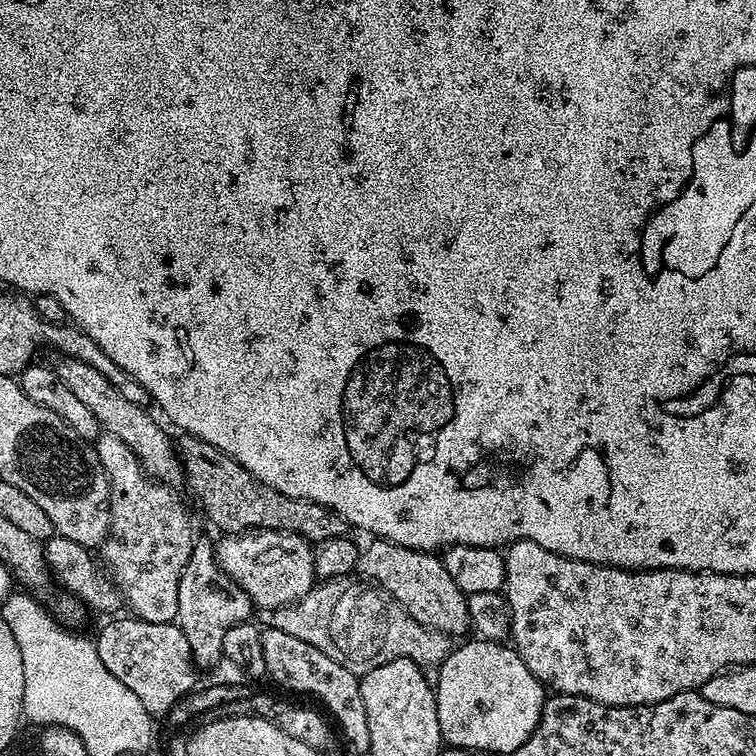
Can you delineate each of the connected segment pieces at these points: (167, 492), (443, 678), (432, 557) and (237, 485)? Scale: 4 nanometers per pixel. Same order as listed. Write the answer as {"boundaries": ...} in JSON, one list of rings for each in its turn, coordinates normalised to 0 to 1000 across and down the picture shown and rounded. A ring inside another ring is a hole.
{"boundaries":[[[[134,570],[132,578],[124,583],[130,601],[130,611],[135,611],[135,622],[143,634],[143,709],[138,713],[135,746],[153,779],[159,783],[160,795],[171,804],[173,813],[181,820],[226,825],[235,812],[235,765],[241,765],[241,754],[254,731],[257,708],[254,693],[249,689],[249,677],[243,667],[228,652],[224,642],[202,635],[192,626],[180,602],[151,574]]],[[[615,845],[610,857],[603,857],[599,862],[597,858],[589,866],[586,878],[579,884],[582,896],[574,899],[577,938],[586,983],[601,989],[638,992],[642,997],[675,997],[697,981],[712,960],[722,925],[721,906],[700,886],[696,876],[690,876],[681,856],[655,847],[623,845]]],[[[501,712],[487,718],[492,720],[483,718],[478,724],[471,745],[471,757],[478,763],[496,769],[512,787],[540,808],[542,817],[548,817],[558,828],[579,833],[593,844],[612,843],[612,836],[620,835],[619,788],[606,780],[606,775],[601,775],[601,765],[590,759],[590,749],[581,734],[526,722]]],[[[243,574],[239,578],[239,582],[235,582],[235,602],[242,639],[249,639],[255,659],[265,665],[265,672],[275,681],[276,690],[283,697],[292,698],[290,701],[292,705],[316,706],[347,698],[368,698],[377,704],[393,704],[396,709],[401,709],[409,717],[462,708],[462,693],[454,685],[446,683],[443,677],[438,677],[431,669],[399,659],[384,659],[368,648],[352,643],[345,635],[339,635],[336,627],[331,627],[331,622],[325,622],[315,611],[310,611],[310,606],[294,601],[294,595],[267,585],[259,577]]]]}

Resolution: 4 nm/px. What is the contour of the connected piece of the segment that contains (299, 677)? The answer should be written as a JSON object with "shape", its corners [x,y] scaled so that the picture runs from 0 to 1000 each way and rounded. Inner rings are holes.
{"shape":[[[351,829],[344,839],[347,865],[352,870],[353,893],[361,894],[376,910],[388,910],[392,915],[409,915],[419,921],[439,940],[438,951],[455,967],[466,989],[476,997],[485,996],[489,987],[489,966],[484,955],[484,939],[476,923],[476,901],[442,870],[431,870],[426,860],[410,854],[410,849],[399,849],[399,844],[389,844],[389,839],[378,839],[378,833]]]}

